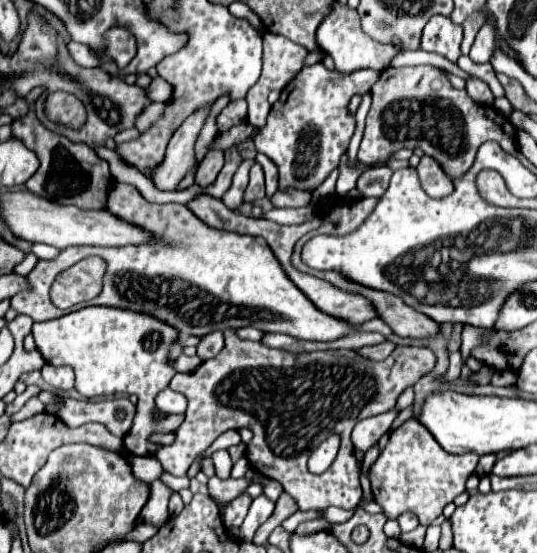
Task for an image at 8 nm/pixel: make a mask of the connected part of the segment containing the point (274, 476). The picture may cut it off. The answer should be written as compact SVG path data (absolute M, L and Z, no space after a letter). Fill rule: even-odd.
M225 330L225 348L221 350L219 356L203 362L195 372L177 374L171 380L171 390L185 394L189 400L189 406L187 406L183 424L175 432L177 440L171 446L163 446L157 452L157 458L169 474L185 476L193 458L201 454L205 448L209 448L219 434L231 428L235 430L249 428L253 432L253 440L247 444L249 464L263 476L283 484L285 492L293 496L299 510L325 510L329 506L353 510L361 500L359 468L355 460L355 448L351 444L353 426L363 418L377 416L393 408L399 394L407 386L413 386L421 378L421 374L429 372L433 366L435 366L435 358L431 358L431 350L427 348L397 346L385 360L373 362L373 360L361 358L353 350L291 354L285 350L267 348L261 342L241 340L233 334L233 330ZM331 434L337 434L341 438L341 448L333 464L323 474L309 472L307 458Z

